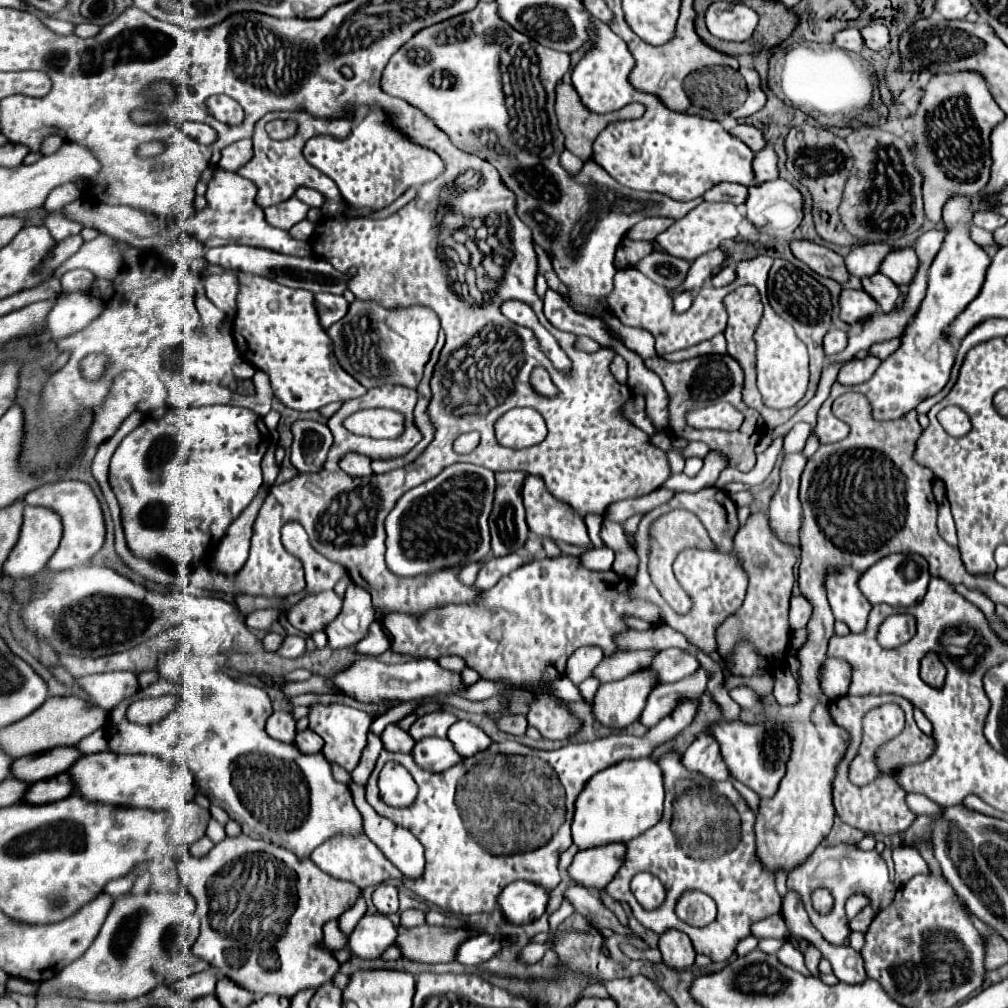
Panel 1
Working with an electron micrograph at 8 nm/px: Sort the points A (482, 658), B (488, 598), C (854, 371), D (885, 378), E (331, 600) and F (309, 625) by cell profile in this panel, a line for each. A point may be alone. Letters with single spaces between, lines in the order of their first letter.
A B
C
D
E F

